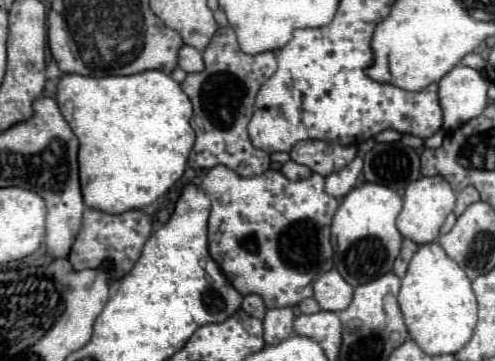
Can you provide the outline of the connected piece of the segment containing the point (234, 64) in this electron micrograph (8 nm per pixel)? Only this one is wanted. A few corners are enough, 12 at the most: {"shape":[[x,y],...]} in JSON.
{"shape":[[231,27],[181,83],[195,109],[193,169],[269,169],[247,135],[255,95],[277,69],[245,55]]}

